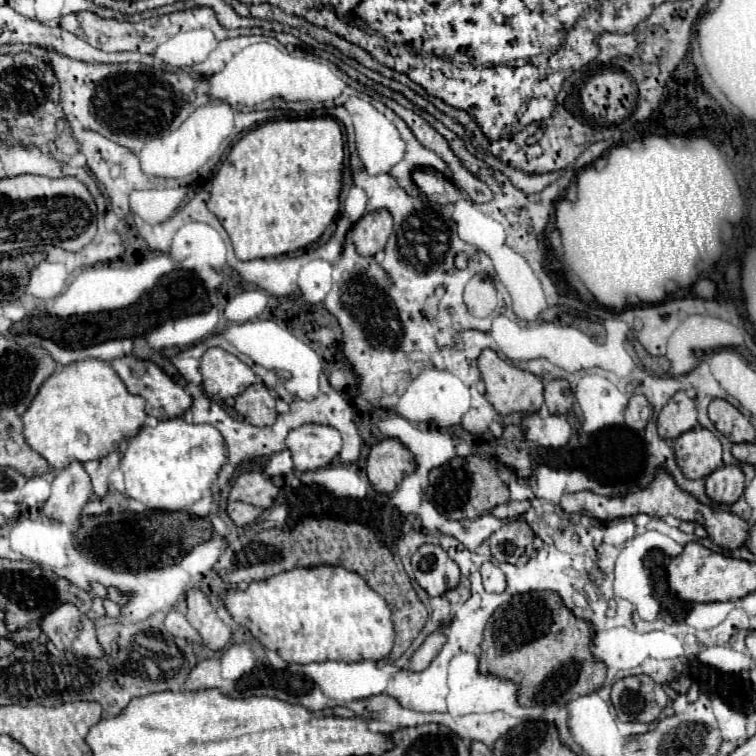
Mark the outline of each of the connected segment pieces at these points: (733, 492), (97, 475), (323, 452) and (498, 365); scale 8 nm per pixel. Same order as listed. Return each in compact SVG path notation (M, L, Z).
M723 465L705 479L707 497L719 505L731 505L743 495L743 471L737 465Z
M111 453L111 455L103 457L103 459L87 461L87 463L83 465L85 471L87 471L89 477L91 477L93 493L95 493L97 497L105 497L105 493L107 493L107 489L109 489L109 473L119 467L119 459L121 459L119 453Z
M303 425L293 429L285 439L293 455L295 469L311 471L327 467L341 451L341 433L329 425Z
M483 349L481 357L479 357L479 371L481 371L481 379L485 383L485 395L499 415L537 413L539 407L543 405L543 381L529 371L509 365L501 357L497 357L497 353L493 349Z

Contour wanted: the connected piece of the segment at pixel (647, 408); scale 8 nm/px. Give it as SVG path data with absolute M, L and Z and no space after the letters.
M631 395L629 397L629 405L625 411L625 425L629 429L633 429L633 431L645 429L651 415L653 415L653 409L643 395Z

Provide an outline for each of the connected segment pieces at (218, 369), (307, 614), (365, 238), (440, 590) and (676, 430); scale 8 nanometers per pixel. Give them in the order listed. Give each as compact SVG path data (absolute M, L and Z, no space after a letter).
M219 347L209 349L201 357L199 371L203 375L203 389L213 401L237 397L257 381L257 375L251 367Z
M315 567L315 569L293 569L293 571L285 571L279 575L273 575L269 579L263 581L253 581L249 583L245 589L229 589L223 591L219 595L223 607L227 609L227 613L233 617L233 621L241 627L247 627L251 631L251 635L267 649L279 653L287 663L297 663L297 665L305 665L305 663L321 663L321 661L361 661L361 659L371 659L371 661L379 661L385 659L391 653L393 647L393 639L395 639L395 631L393 631L393 621L391 621L391 611L389 605L383 601L383 597L379 597L357 573L351 573L343 567Z
M385 209L363 215L351 231L357 253L363 257L373 257L375 253L383 251L391 235L391 229L393 229L393 221Z
M421 545L411 557L411 567L417 583L429 595L443 595L459 583L459 567L439 545Z
M685 391L675 393L657 417L659 435L663 439L677 439L679 435L695 429L697 425L699 423L697 423L695 403L691 397L687 397Z

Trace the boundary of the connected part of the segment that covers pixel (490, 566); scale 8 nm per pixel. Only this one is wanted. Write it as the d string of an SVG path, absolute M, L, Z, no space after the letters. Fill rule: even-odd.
M487 561L481 565L481 577L483 577L485 591L489 591L489 593L503 593L507 589L505 575L493 561Z

